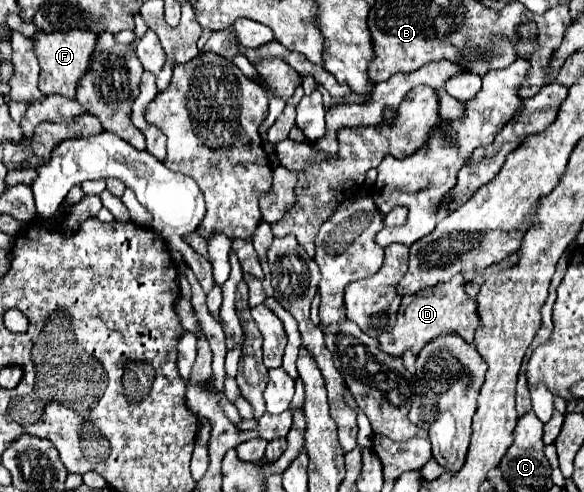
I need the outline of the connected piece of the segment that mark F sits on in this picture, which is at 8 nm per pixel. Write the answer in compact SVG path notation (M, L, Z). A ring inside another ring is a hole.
M78 28L68 30L68 32L50 32L50 34L44 34L42 30L38 30L38 34L34 34L32 38L32 44L34 44L34 54L38 58L38 64L40 64L40 80L38 80L40 92L62 94L74 100L76 84L88 70L88 62L90 62L90 54L94 50L96 38L98 38L96 32L78 30Z

